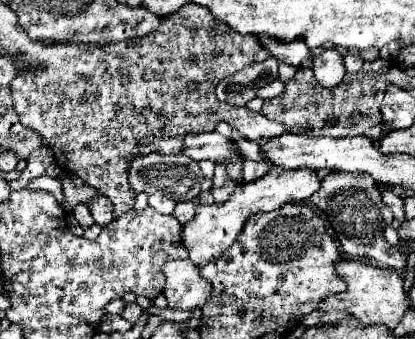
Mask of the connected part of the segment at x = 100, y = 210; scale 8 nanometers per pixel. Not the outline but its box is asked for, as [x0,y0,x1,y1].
[89,196,113,226]

